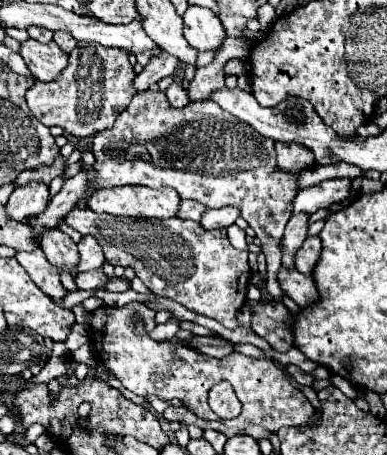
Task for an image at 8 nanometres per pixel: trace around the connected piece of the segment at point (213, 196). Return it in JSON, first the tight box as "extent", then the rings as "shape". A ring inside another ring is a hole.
{"extent":[90,91,300,303],"shape":[[[142,91],[132,97],[130,107],[116,119],[114,127],[102,131],[92,141],[92,153],[96,163],[92,165],[90,185],[94,189],[116,187],[116,185],[146,185],[152,189],[172,187],[180,195],[180,199],[192,199],[208,209],[234,207],[240,209],[240,217],[256,231],[260,237],[262,253],[268,263],[268,281],[266,291],[274,301],[282,303],[282,291],[276,283],[276,275],[282,267],[282,251],[278,243],[284,235],[284,227],[292,217],[292,199],[298,195],[298,173],[300,171],[284,171],[276,163],[276,141],[264,139],[252,131],[246,123],[240,123],[234,115],[228,115],[214,101],[192,101],[182,109],[174,109],[162,91]]]}

